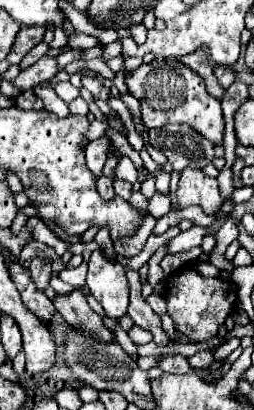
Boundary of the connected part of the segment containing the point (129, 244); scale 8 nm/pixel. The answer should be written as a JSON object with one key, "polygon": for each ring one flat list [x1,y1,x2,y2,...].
{"polygon":[[147,216,147,218,145,218,145,222,141,224,141,228,135,232,135,236,131,236,131,238,119,238,119,240,113,240,115,250,117,250,121,256,135,256,135,254,139,254,139,252,143,250,145,242,147,242,149,234,153,232,155,224,157,224,157,218]]}

